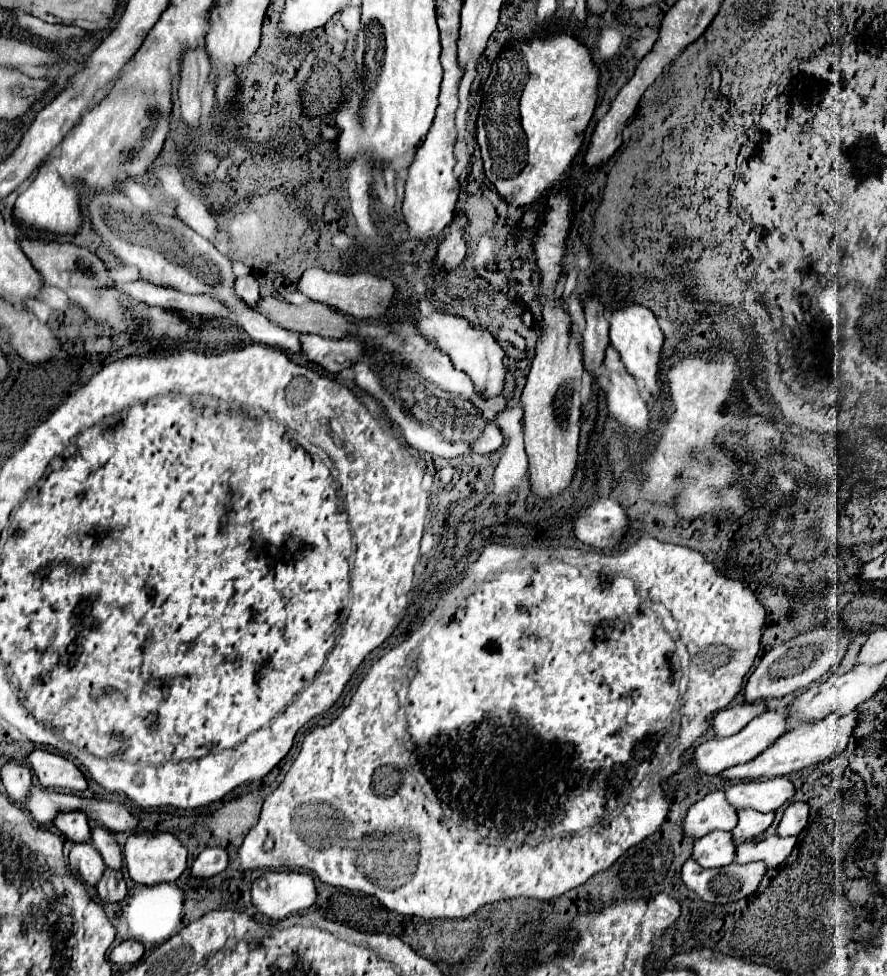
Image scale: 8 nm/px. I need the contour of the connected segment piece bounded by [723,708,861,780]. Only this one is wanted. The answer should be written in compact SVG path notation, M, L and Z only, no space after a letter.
M855 708L849 714L829 714L823 720L817 722L801 722L793 730L785 732L773 746L769 746L759 758L753 758L753 762L747 762L743 766L733 766L731 770L725 770L723 776L727 780L755 780L755 778L775 778L775 776L785 776L789 772L797 772L801 768L813 766L831 754L841 754L847 748L847 742L859 722L861 712Z

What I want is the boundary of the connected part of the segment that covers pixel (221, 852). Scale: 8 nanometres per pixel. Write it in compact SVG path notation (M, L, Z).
M205 848L193 862L191 872L197 878L209 878L223 872L227 864L229 864L229 856L225 848Z

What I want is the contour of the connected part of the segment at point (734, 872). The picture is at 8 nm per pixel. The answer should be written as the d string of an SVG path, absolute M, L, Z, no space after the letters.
M691 858L689 862L685 862L685 866L683 866L683 870L681 870L681 878L683 878L685 886L687 886L689 890L697 892L697 896L699 896L701 900L713 902L713 904L729 904L729 902L737 902L737 900L741 900L741 898L751 896L751 894L759 888L759 884L761 884L761 880L763 880L763 876L765 876L767 870L769 870L769 868L767 868L763 862L751 862L751 864L735 864L735 862L733 862L733 864L723 866L723 868L705 870L705 868L701 868L701 866Z

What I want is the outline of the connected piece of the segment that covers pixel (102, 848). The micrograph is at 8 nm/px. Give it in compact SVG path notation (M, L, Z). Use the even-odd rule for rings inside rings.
M97 826L97 828L91 830L91 842L99 850L99 854L103 856L107 868L115 868L115 870L119 868L121 870L123 854L121 854L121 848L119 848L113 832L109 832L107 828Z

